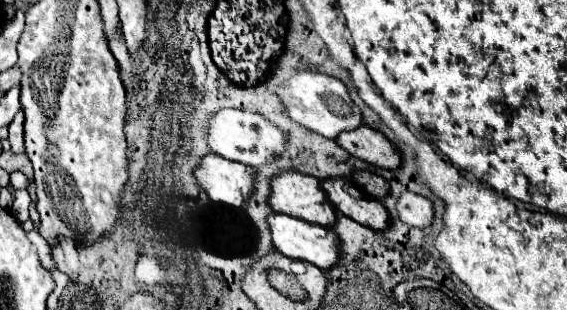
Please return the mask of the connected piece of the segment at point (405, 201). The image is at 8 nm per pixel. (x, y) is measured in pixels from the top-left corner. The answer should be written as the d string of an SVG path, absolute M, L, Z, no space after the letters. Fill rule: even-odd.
M403 193L397 203L397 211L399 219L411 227L425 229L433 223L433 201L423 195Z

